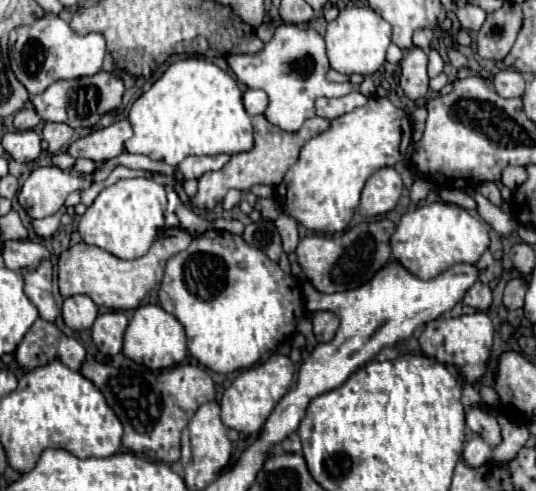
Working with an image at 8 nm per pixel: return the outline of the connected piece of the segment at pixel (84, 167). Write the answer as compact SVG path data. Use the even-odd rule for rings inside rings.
M79 158L77 160L77 164L71 168L73 172L77 172L77 174L91 174L95 168L99 168L99 166L103 166L105 162L93 162L93 160L87 160L87 158Z

